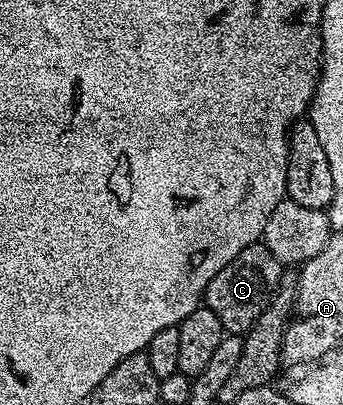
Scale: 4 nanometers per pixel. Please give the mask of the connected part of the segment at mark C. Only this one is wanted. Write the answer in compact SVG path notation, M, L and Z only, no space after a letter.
M256 243L245 247L225 267L221 267L213 279L209 279L205 290L206 308L211 309L217 319L221 319L228 334L246 334L279 288L284 272L284 266L267 245Z

